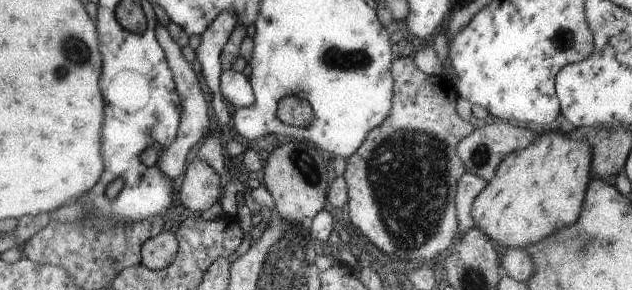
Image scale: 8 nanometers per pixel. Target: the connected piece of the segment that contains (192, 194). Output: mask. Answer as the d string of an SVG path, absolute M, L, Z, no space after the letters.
M193 158L179 191L180 201L193 211L205 211L221 199L220 176L208 163Z

